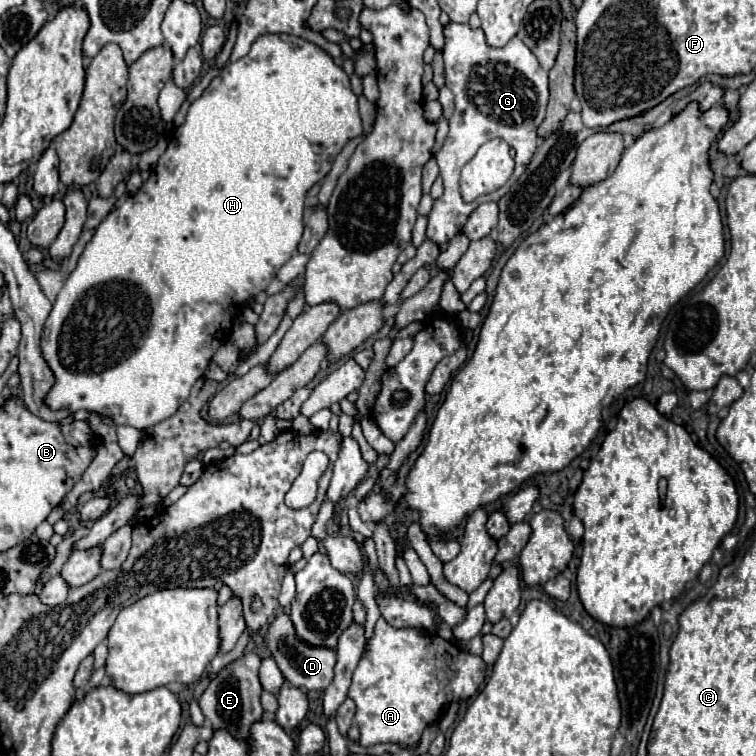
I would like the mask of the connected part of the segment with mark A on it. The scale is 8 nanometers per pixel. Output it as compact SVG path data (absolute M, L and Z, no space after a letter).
M380 616L354 670L348 692L356 702L354 720L360 726L360 744L418 744L420 734L440 720L450 702L466 702L484 680L486 662L482 656L472 656L434 632L394 628Z

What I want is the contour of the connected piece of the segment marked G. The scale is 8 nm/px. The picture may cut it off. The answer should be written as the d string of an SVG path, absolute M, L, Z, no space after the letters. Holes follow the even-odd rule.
M456 22L444 26L444 38L446 86L454 94L454 114L450 116L448 138L434 156L444 180L444 194L434 202L434 208L428 214L426 236L436 244L446 244L452 240L462 230L462 224L478 204L486 200L498 202L514 184L514 180L518 180L536 152L536 130L544 120L548 104L548 72L540 68L536 56L522 44L522 40L512 38L504 48L494 48L486 42L482 28L472 30L468 24ZM490 138L504 138L516 150L516 170L508 184L498 192L480 196L474 202L464 202L460 196L460 170L470 160L470 156L474 156L476 150Z

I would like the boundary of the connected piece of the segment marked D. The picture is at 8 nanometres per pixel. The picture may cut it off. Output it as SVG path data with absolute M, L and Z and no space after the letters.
M280 614L274 618L274 622L268 624L268 630L264 634L264 644L270 650L270 656L276 660L282 676L292 684L292 686L302 686L306 690L324 690L330 680L334 678L334 664L336 664L336 652L332 648L324 646L310 646L304 642L290 620L288 614Z

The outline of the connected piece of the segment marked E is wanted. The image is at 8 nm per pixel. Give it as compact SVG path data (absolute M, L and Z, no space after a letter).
M244 652L240 660L234 660L232 664L224 666L220 674L204 690L204 694L200 696L200 708L206 720L214 726L214 730L226 728L230 734L248 740L250 724L260 720L260 716L264 714L264 708L260 704L262 686L258 682L258 668L260 668L260 658L254 652Z

